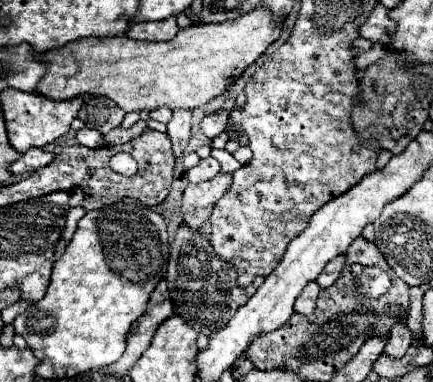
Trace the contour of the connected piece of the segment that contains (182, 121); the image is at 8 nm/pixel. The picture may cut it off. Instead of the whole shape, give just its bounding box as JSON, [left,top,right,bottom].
[167,110,191,158]

